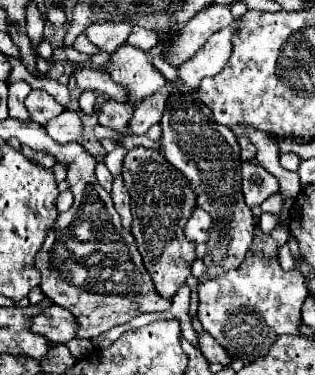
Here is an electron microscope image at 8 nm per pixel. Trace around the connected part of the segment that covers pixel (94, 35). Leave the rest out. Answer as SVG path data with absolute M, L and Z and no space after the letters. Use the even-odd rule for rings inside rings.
M104 22L104 24L90 24L84 34L100 50L114 54L120 46L126 44L130 30L132 30L132 26L128 26L124 22Z

